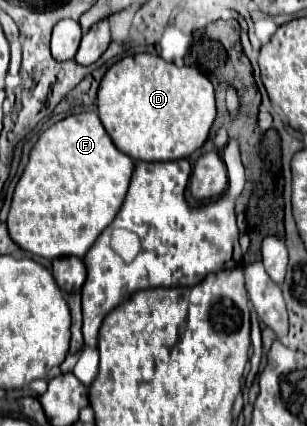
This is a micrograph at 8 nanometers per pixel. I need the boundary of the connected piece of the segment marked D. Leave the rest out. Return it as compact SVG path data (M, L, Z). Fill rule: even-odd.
M153 54L127 56L113 68L109 68L109 72L101 80L97 100L99 100L99 118L109 136L113 138L115 146L119 146L119 150L129 154L131 158L145 162L167 162L189 158L209 138L209 130L217 114L213 84L209 82L207 76L203 76L195 66L165 62L163 58Z

